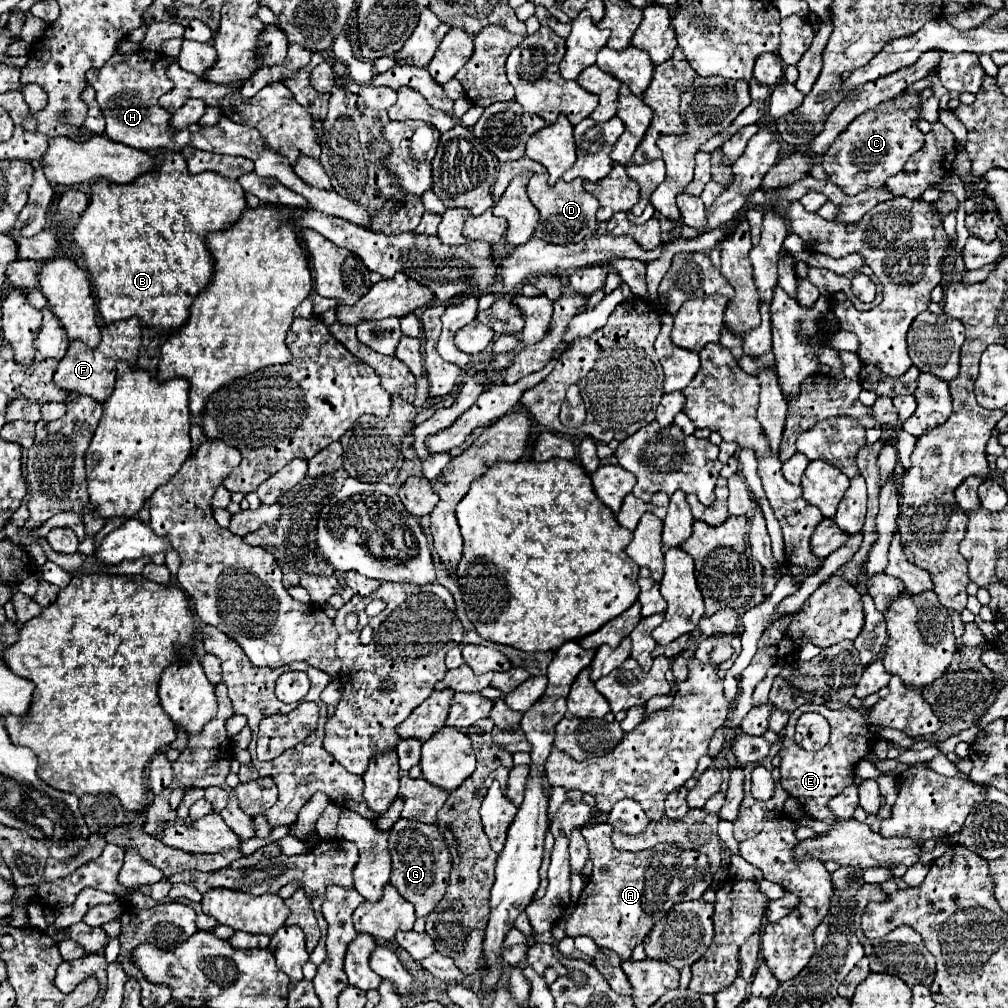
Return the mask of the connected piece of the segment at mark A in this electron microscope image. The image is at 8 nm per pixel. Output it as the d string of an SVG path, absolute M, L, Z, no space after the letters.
M586 824L582 828L594 870L568 920L566 936L590 936L600 948L614 950L620 960L628 960L632 950L674 904L696 900L704 894L712 874L708 858L700 852L670 844L656 844L642 852L620 852L612 846L610 834L608 824Z

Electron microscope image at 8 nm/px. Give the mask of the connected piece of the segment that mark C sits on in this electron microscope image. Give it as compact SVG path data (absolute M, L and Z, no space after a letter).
M902 92L858 116L822 156L822 166L830 182L842 188L848 196L854 196L864 188L882 188L886 178L900 172L908 158L924 146L924 134L916 126L920 106L922 100L918 94Z

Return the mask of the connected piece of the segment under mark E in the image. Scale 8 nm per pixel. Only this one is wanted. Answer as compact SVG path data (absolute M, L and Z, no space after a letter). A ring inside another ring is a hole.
M892 676L888 688L890 688L888 696L880 698L874 706L852 708L850 704L846 704L840 710L830 710L826 706L804 704L802 708L796 708L796 712L790 714L790 720L788 720L786 728L782 730L782 742L784 744L782 744L782 750L780 750L780 756L782 756L780 784L790 796L794 796L800 802L800 806L804 808L804 812L810 818L826 820L828 824L834 822L834 816L828 810L828 800L834 798L836 794L840 794L846 786L850 786L854 782L856 764L872 752L874 744L880 738L878 732L882 728L896 728L896 730L906 732L908 736L928 736L928 734L934 734L940 728L940 720L934 716L930 704L924 702L920 690L906 690L904 684L900 684L900 678L896 678L896 676ZM804 712L822 714L832 728L830 742L818 752L808 752L808 750L800 748L794 740L796 720Z

